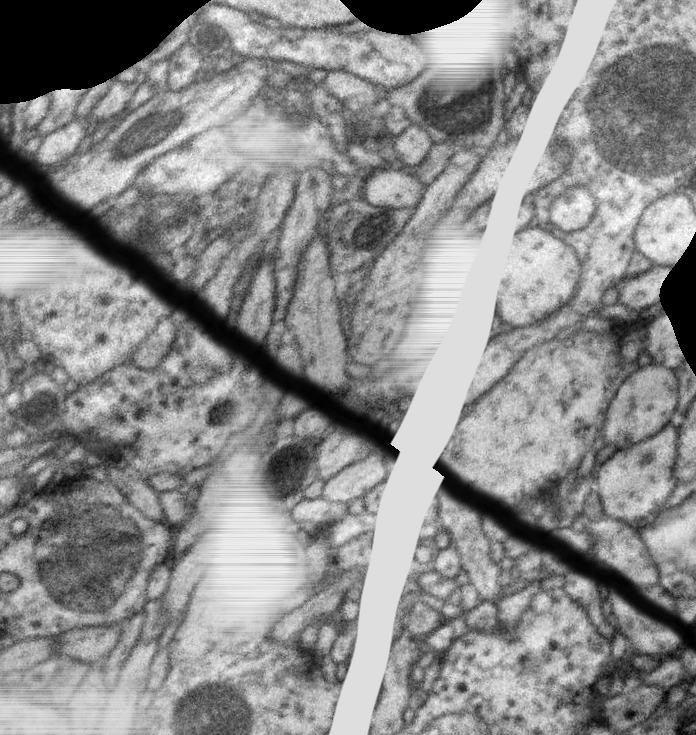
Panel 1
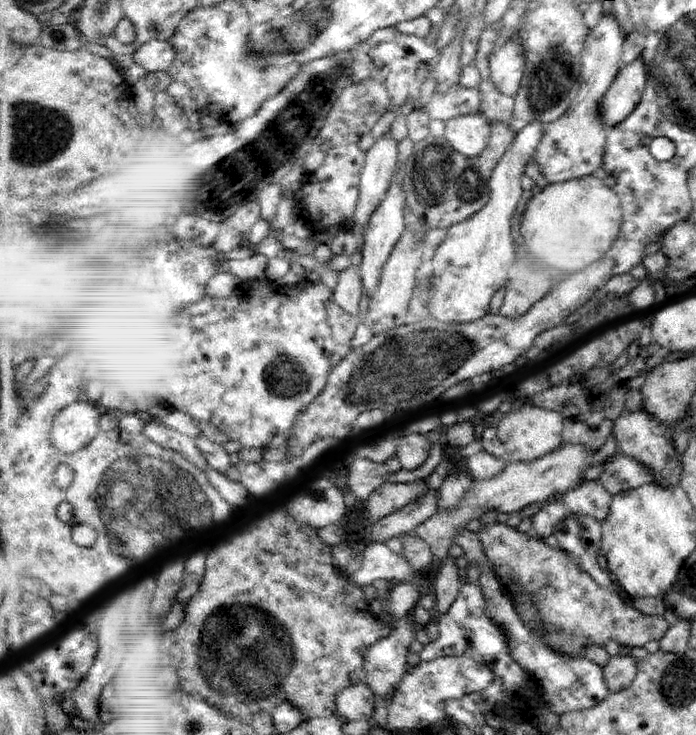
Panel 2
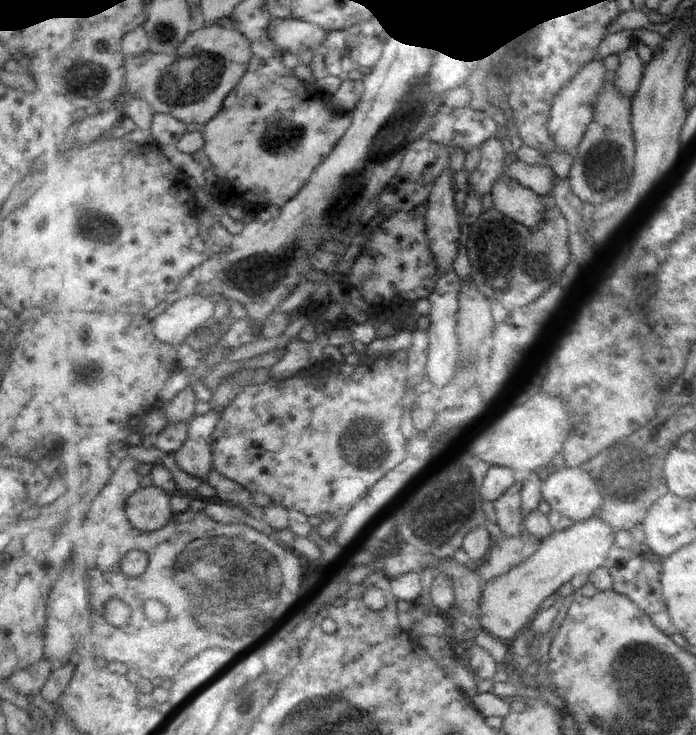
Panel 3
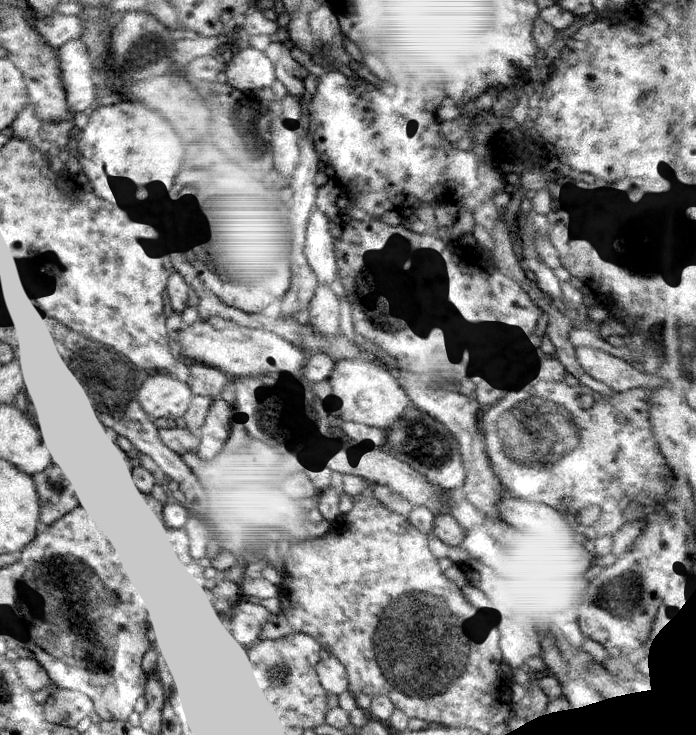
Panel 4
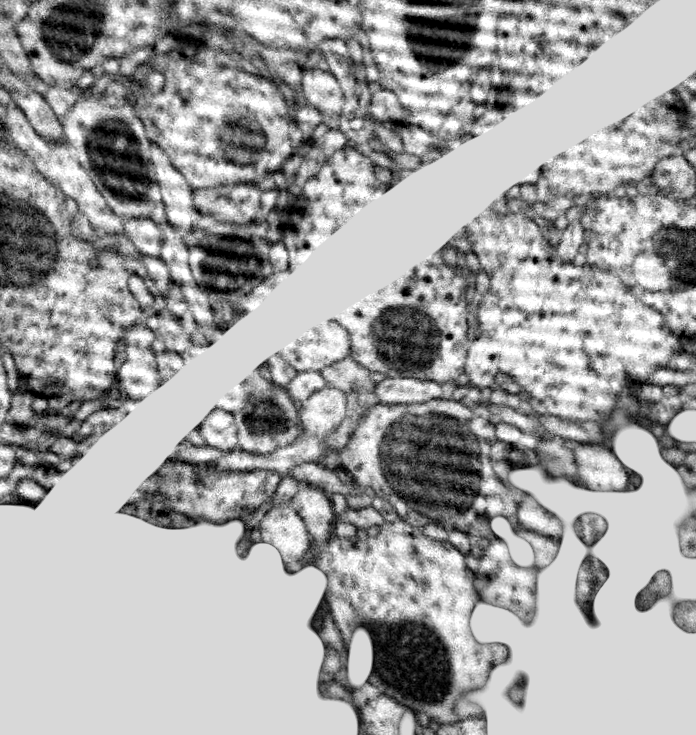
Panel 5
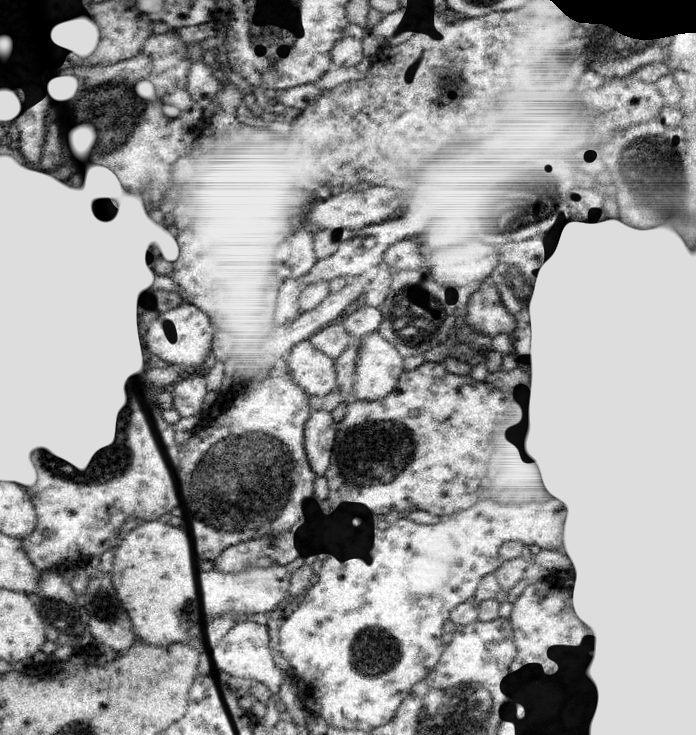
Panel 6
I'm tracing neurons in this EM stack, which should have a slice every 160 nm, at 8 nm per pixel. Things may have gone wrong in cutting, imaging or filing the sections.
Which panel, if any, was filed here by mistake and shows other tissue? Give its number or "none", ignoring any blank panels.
none

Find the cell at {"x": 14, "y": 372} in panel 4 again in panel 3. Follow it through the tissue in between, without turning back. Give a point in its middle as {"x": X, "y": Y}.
{"x": 688, "y": 474}

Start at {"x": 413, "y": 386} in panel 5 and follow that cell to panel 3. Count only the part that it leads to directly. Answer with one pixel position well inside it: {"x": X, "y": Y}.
{"x": 445, "y": 347}

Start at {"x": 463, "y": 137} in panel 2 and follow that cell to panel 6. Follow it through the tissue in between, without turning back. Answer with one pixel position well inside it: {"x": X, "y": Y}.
{"x": 243, "y": 651}

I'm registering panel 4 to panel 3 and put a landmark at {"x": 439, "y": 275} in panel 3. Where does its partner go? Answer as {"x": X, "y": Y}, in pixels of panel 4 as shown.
{"x": 316, "y": 143}

